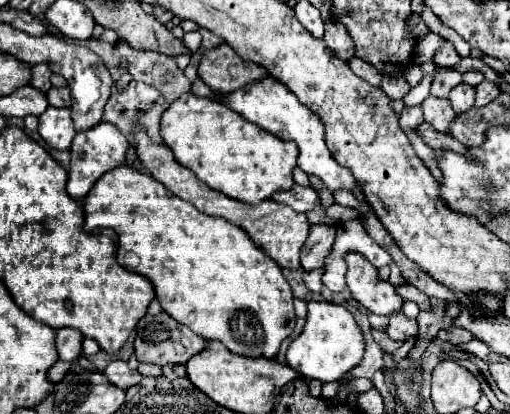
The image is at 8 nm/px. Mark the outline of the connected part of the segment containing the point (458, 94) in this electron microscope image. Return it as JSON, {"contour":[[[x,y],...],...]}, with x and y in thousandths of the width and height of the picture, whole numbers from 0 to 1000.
{"contour":[[[896,205],[884,225],[880,225],[880,244],[884,258],[892,268],[892,278],[904,278],[912,268],[920,268],[931,249],[931,215],[924,205]]]}

